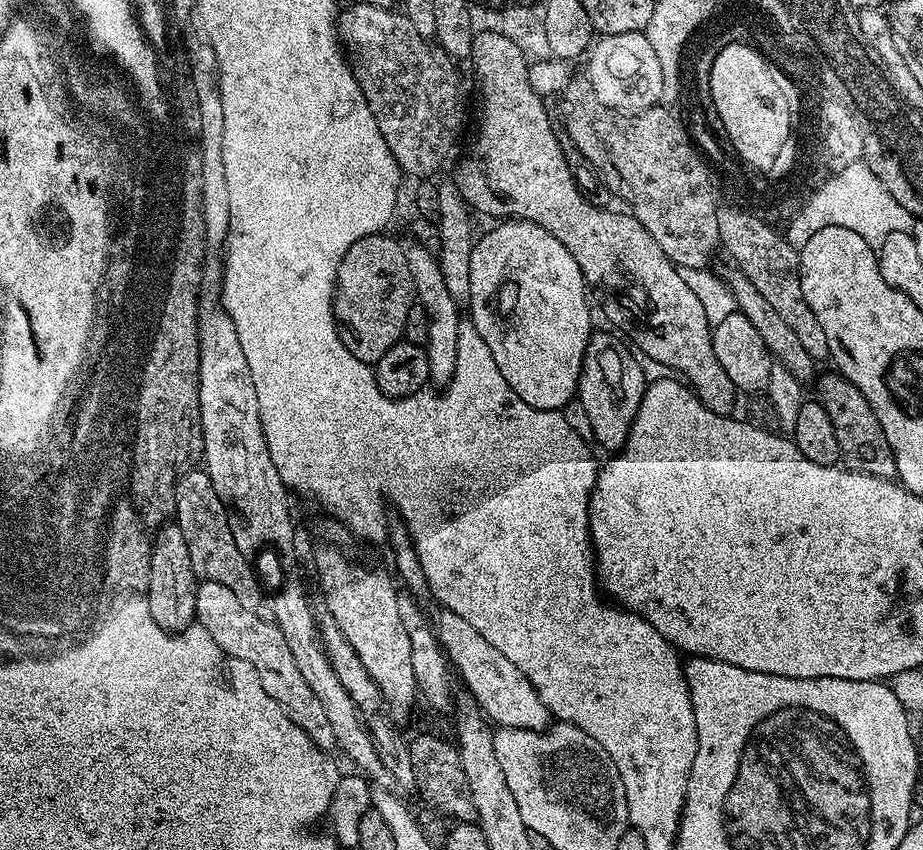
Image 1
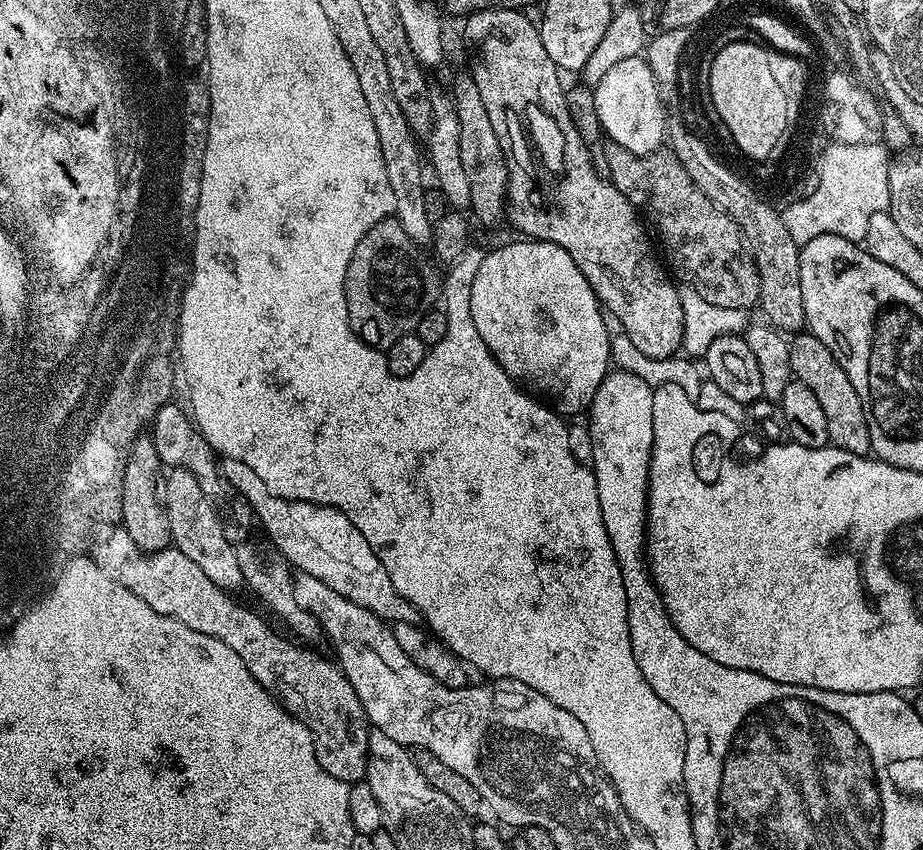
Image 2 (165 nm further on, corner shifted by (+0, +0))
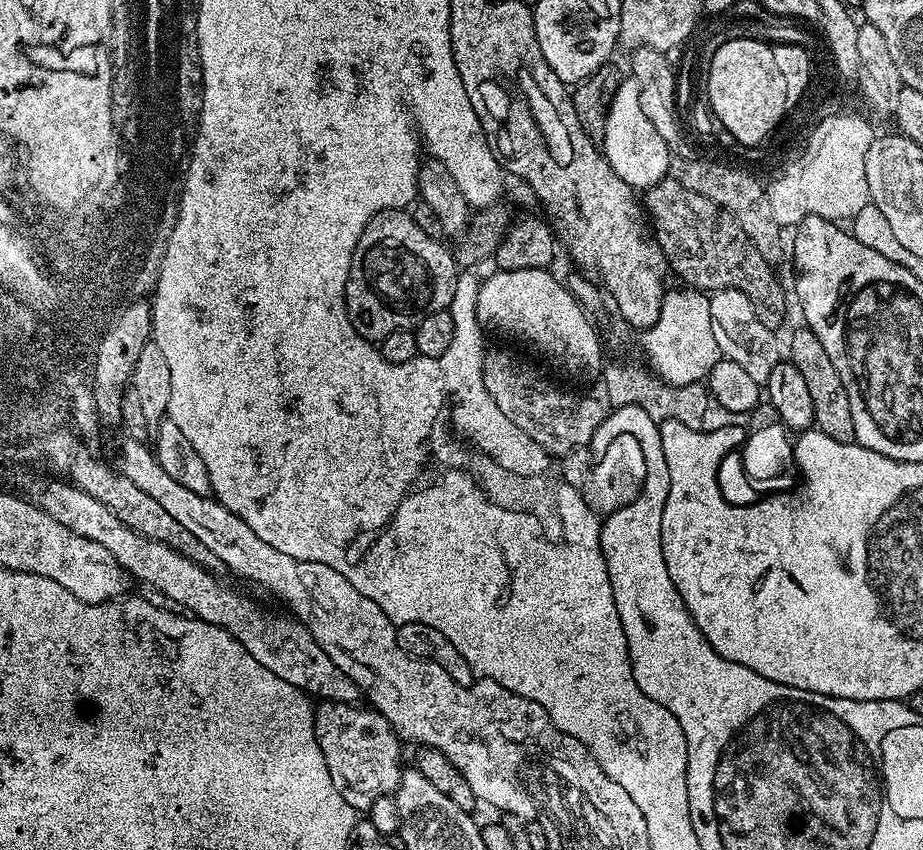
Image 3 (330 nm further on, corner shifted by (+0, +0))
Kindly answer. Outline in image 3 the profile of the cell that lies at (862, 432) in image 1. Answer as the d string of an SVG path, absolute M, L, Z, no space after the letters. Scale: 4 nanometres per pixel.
M800 326L788 342L786 340L786 356L794 366L798 366L802 379L810 389L810 398L814 401L815 431L826 434L826 438L834 438L834 442L856 443L854 414L850 414L850 394L846 394L846 386L842 386L842 378L838 378L838 370L834 370L830 354L826 354L822 342L818 342L818 334L811 332L807 326Z

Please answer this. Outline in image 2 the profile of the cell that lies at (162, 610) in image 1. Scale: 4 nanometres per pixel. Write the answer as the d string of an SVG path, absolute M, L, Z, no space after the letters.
M140 438L128 449L122 478L122 510L119 523L134 538L134 542L144 552L161 552L172 544L170 534L170 514L166 510L166 468L161 463L151 439Z

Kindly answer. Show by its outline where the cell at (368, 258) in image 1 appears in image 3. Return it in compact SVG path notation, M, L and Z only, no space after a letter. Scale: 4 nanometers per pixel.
M391 208L370 218L348 261L344 291L348 317L362 338L379 342L394 330L414 330L426 314L453 307L457 299L456 258L449 245L440 243L444 242L414 222L411 211Z

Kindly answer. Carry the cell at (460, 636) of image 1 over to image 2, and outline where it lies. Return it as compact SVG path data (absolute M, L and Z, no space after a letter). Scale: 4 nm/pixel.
M224 458L219 461L219 466L231 491L248 500L257 522L272 539L271 547L283 555L297 573L318 578L318 582L330 586L330 590L338 590L342 598L350 598L350 602L370 610L379 620L402 624L421 623L420 612L413 604L406 602L398 590L394 590L394 582L390 582L386 566L382 566L370 542L366 542L347 514L336 508L328 508L325 504L275 496L266 490L266 482L262 482L262 478L258 478L258 474L254 474L246 462Z

